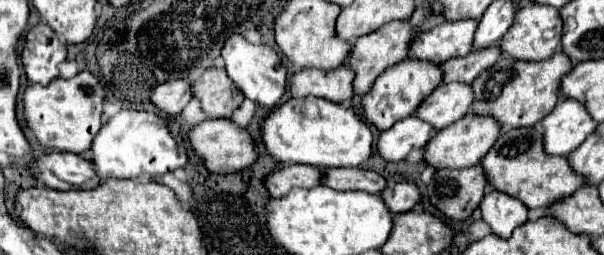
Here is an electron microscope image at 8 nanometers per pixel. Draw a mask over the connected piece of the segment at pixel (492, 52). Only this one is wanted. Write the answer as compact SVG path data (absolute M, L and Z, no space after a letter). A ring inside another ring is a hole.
M490 46L490 48L484 48L482 52L472 50L462 58L446 60L440 64L442 82L470 84L470 80L474 80L474 76L478 76L482 70L490 68L490 64L494 64L500 54L502 52L498 52L498 46Z

